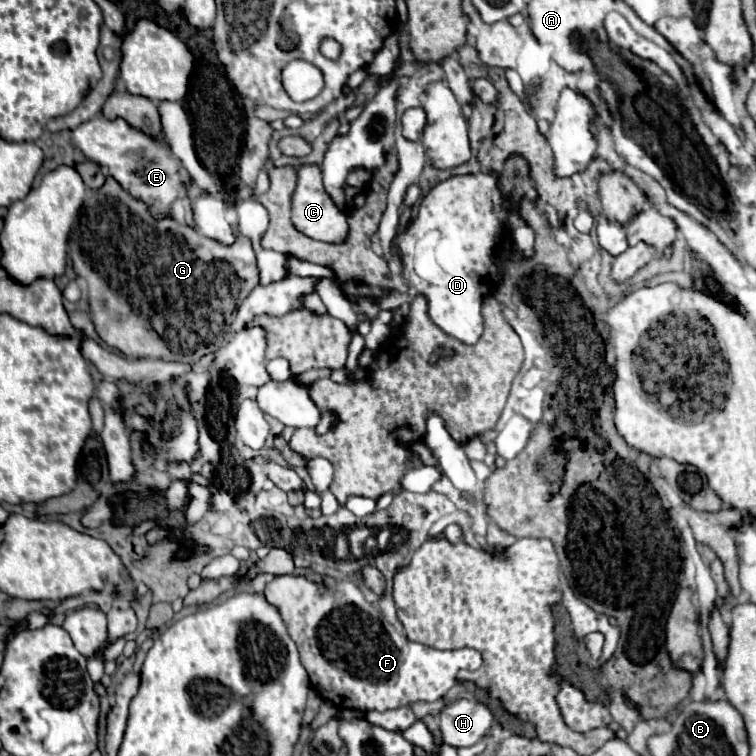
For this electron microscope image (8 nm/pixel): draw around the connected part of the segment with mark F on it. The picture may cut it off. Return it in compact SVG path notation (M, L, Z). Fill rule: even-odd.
M282 575L266 585L264 595L280 611L288 635L298 645L312 687L338 709L386 711L418 701L430 703L452 689L460 669L474 671L482 665L474 649L438 651L398 635L394 627L386 627L378 607L364 599L354 581L338 583L328 577L324 585L316 585L302 577Z

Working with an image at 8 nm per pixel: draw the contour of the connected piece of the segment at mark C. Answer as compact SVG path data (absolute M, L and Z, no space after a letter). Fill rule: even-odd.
M302 165L298 167L298 187L294 191L292 199L292 223L302 231L304 235L326 241L326 243L342 243L348 235L348 221L346 215L334 205L330 195L326 195L322 187L322 175L318 165Z

